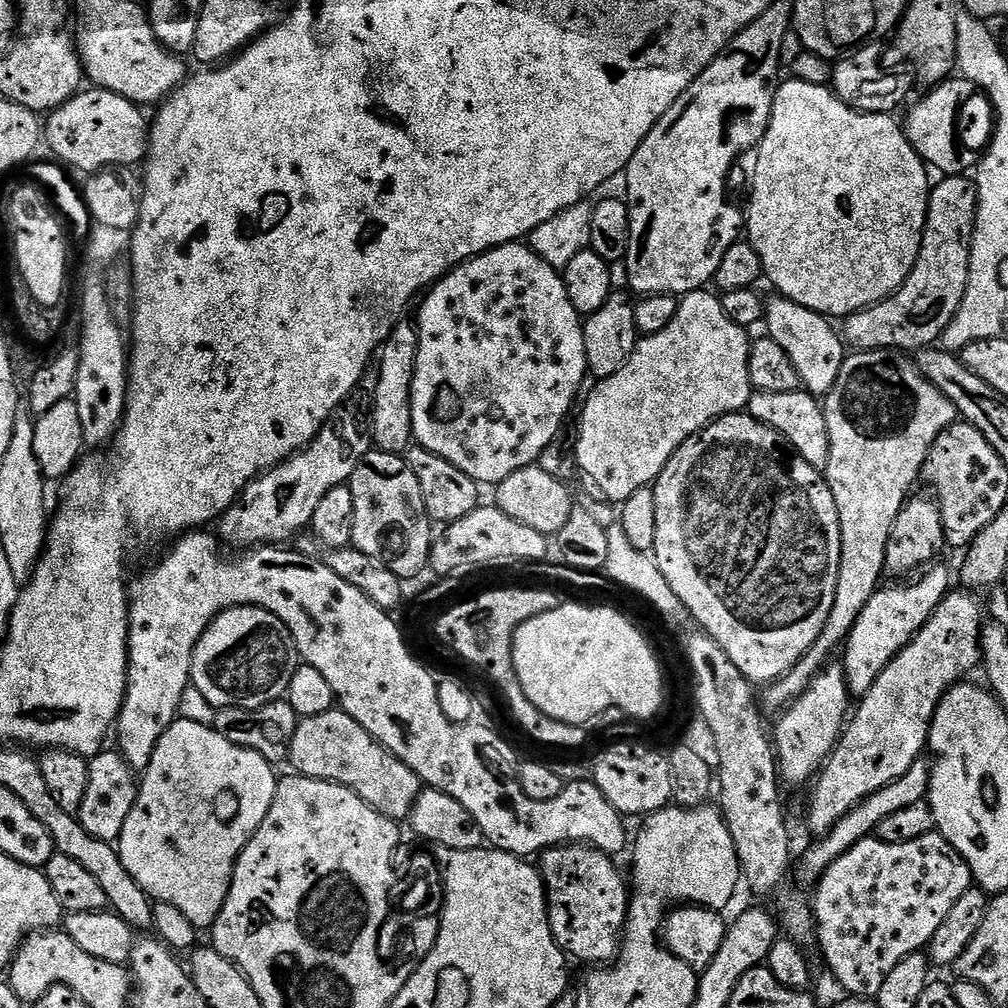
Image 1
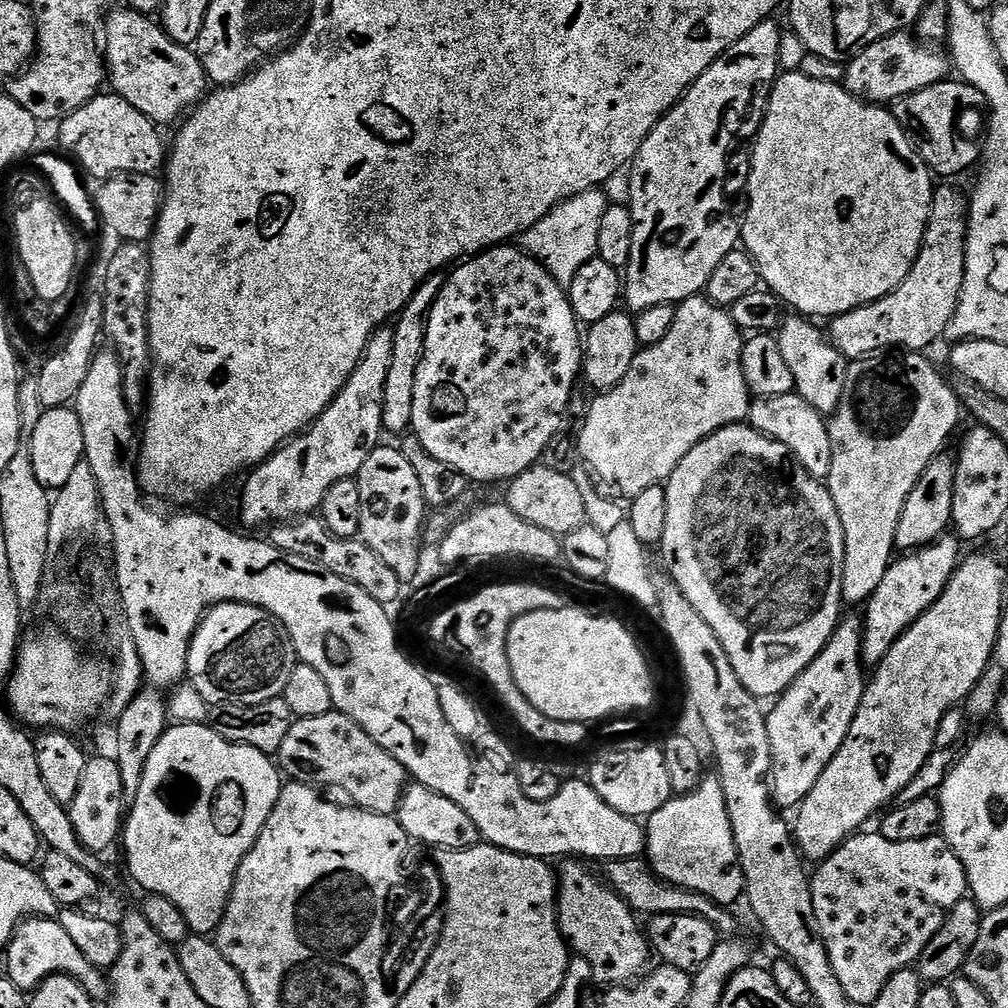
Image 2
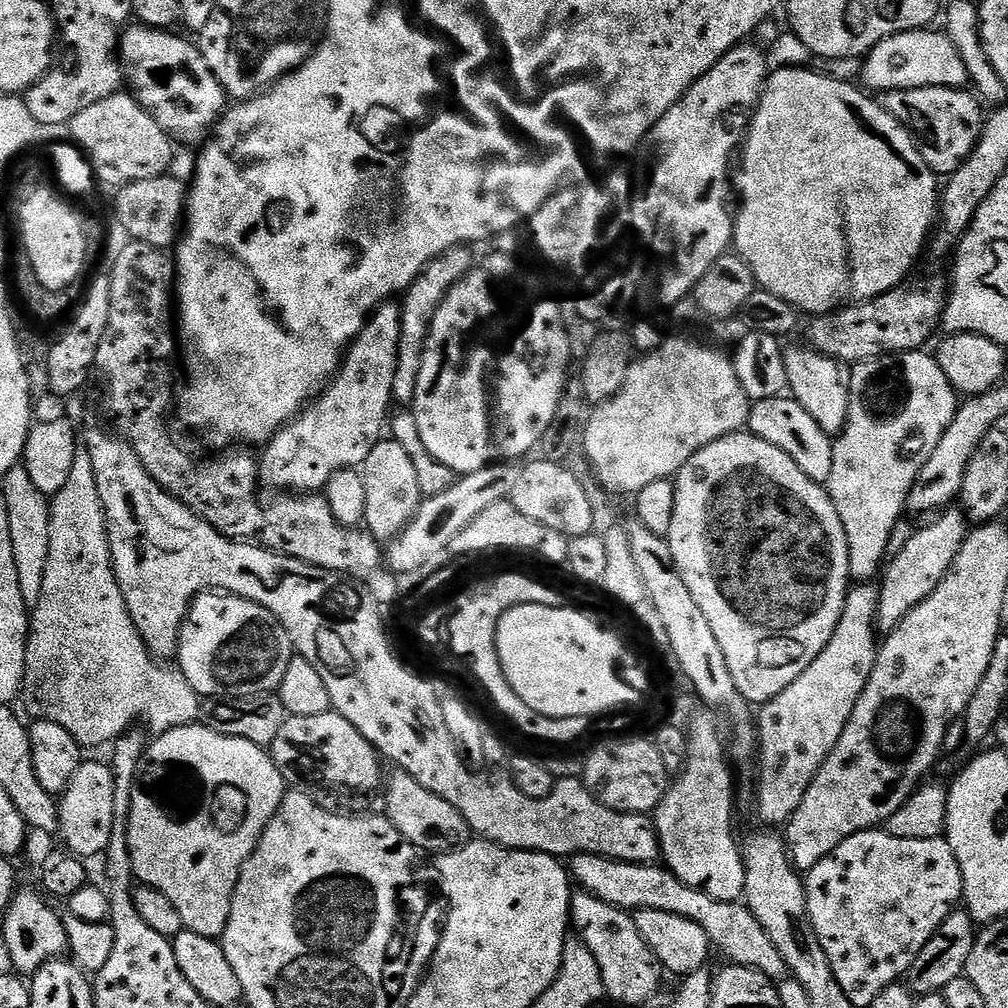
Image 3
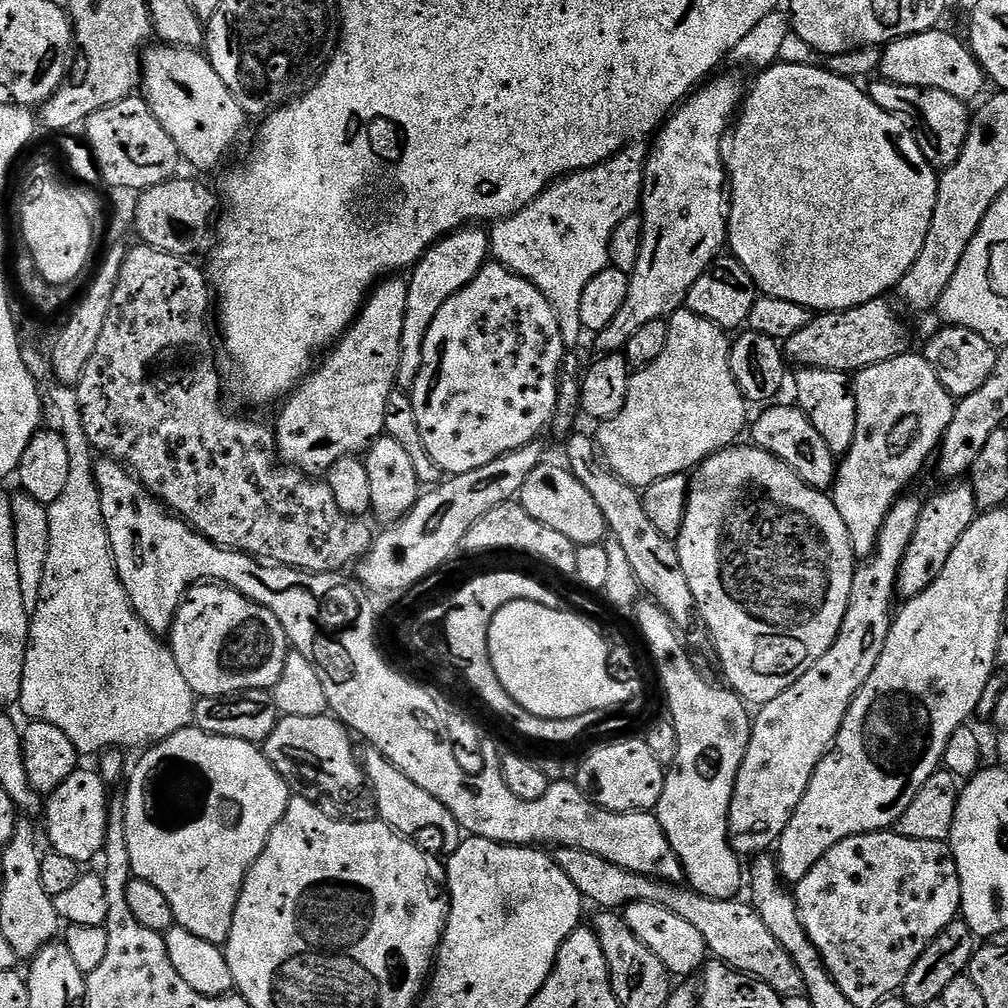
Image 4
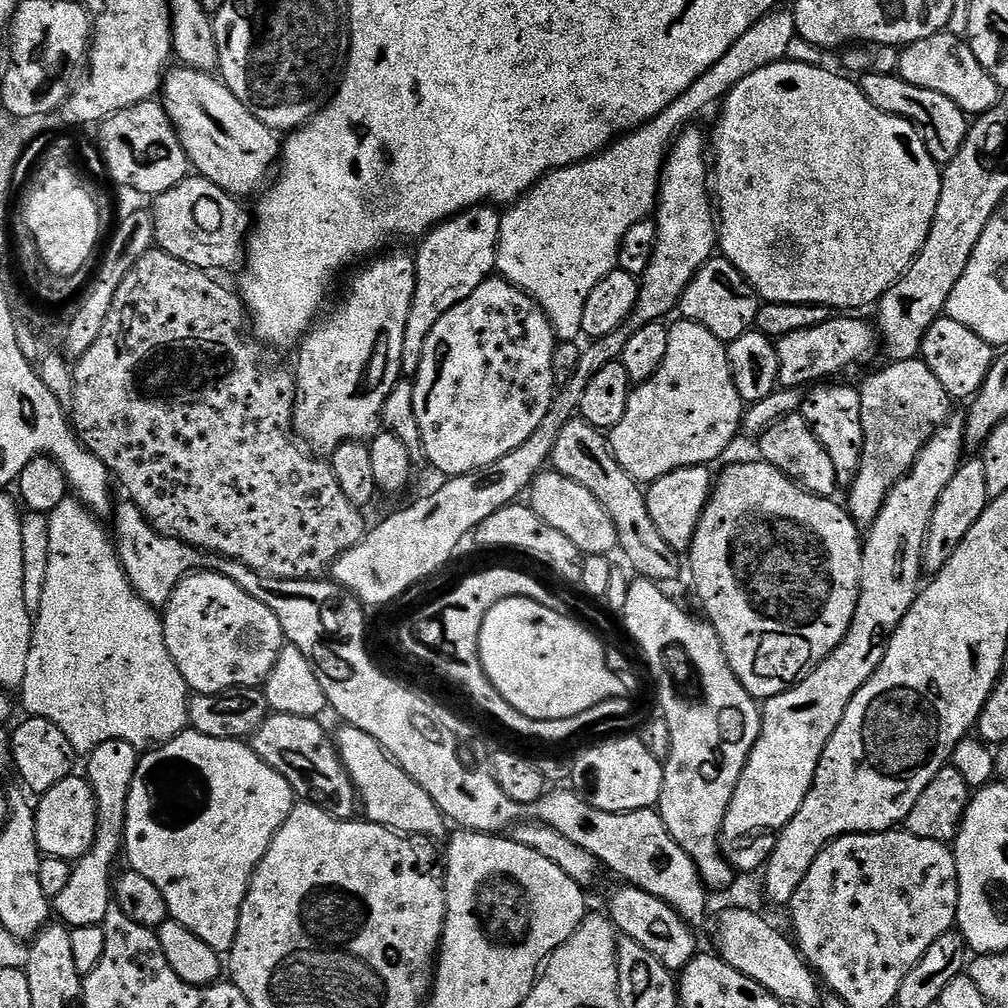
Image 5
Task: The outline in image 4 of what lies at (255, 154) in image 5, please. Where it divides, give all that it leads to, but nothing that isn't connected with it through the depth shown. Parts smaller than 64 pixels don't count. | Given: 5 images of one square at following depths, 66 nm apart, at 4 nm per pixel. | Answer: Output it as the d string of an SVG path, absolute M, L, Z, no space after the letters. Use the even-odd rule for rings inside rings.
M175 46L149 47L142 56L142 95L150 106L154 118L162 122L162 130L174 138L174 146L178 146L181 157L188 160L196 168L208 172L216 168L232 152L236 139L244 132L246 113L244 107L230 94L226 82L218 78L218 70L208 61L203 51Z

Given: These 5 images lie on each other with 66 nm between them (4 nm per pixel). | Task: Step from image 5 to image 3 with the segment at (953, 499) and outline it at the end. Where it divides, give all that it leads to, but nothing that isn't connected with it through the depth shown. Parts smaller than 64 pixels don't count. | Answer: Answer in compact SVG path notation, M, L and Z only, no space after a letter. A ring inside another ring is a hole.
M949 506L939 514L933 515L929 524L924 524L894 555L887 561L879 583L880 597L878 598L878 614L876 627L881 633L887 634L896 629L946 578L954 558L958 558L958 550L962 550L964 540L970 531L970 521L959 507Z

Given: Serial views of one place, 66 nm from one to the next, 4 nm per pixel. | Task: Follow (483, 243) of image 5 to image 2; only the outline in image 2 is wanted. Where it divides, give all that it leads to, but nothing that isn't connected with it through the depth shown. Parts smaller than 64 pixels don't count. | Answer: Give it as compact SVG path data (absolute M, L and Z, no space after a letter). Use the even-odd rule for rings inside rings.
M433 274L414 290L410 302L395 317L392 333L394 334L394 352L390 357L390 371L386 377L386 390L382 393L382 422L384 432L404 434L411 429L414 414L414 382L418 378L420 355L424 352L424 339L428 329L428 311L434 306L445 277Z

